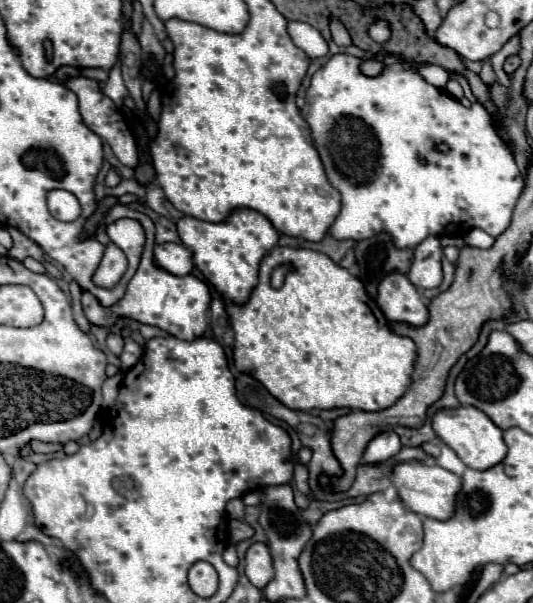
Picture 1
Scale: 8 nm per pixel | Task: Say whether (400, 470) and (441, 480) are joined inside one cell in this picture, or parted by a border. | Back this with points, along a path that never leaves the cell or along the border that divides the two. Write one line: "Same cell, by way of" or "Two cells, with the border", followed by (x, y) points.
Same cell, by way of (441, 478)

